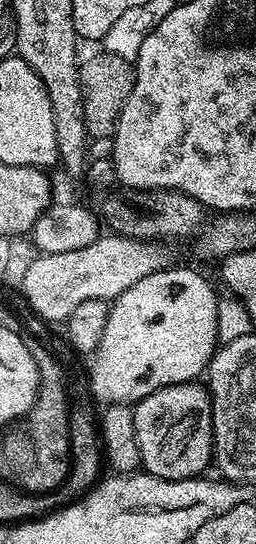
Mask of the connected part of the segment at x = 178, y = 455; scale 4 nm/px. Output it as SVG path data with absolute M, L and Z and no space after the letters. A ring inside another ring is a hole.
M186 381L182 385L169 385L163 389L152 391L152 395L148 395L143 401L137 402L133 406L134 410L134 426L136 427L136 441L140 447L142 455L141 468L147 473L151 473L153 477L160 479L172 479L173 481L183 481L189 477L197 477L205 474L206 468L211 468L212 458L214 455L214 414L210 412L210 390L205 384L195 383L194 381Z

